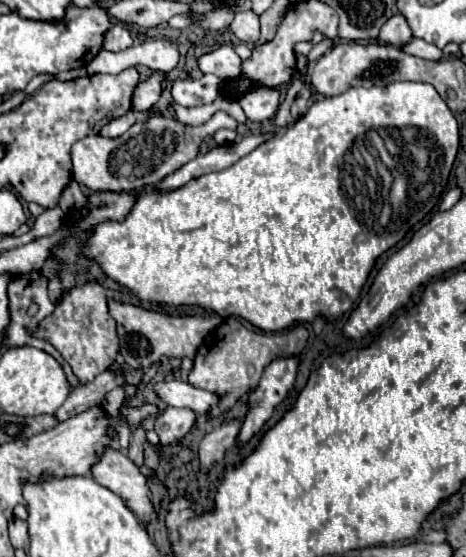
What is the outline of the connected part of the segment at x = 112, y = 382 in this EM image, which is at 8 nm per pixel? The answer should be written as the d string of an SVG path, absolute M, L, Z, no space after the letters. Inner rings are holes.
M102 372L100 376L96 376L94 382L78 386L70 392L70 396L66 398L66 402L62 404L62 408L54 414L58 422L74 418L82 412L86 412L92 406L100 406L104 404L104 396L118 384L124 382L124 374L116 374L116 372Z

